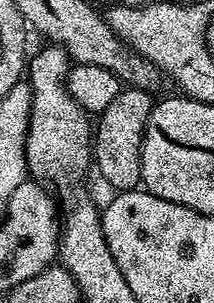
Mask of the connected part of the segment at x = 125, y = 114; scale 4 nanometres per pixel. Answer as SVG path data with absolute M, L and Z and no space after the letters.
M125 87L96 118L91 157L95 162L95 169L101 172L102 179L113 191L135 189L142 184L141 148L154 104L155 97L150 90Z

